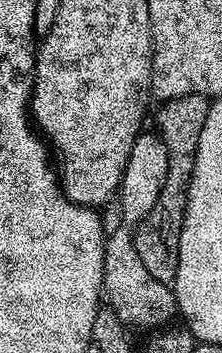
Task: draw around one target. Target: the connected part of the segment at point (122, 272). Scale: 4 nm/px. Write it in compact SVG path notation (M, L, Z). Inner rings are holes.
M132 229L108 231L103 256L103 294L107 299L108 309L119 316L126 328L152 332L170 325L178 317L177 298L170 283L155 280L155 276L147 272L143 260L139 260L133 235Z

